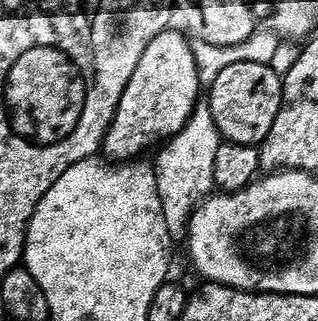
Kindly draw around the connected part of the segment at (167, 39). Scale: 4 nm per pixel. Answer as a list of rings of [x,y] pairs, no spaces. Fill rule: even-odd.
[[[172,26],[165,28],[152,39],[150,46],[146,46],[142,58],[138,58],[138,66],[134,70],[134,74],[130,74],[130,82],[126,82],[126,90],[122,90],[122,98],[118,98],[114,118],[106,130],[102,145],[103,155],[109,161],[127,162],[139,157],[143,153],[140,152],[143,148],[148,148],[151,144],[156,143],[159,145],[161,142],[167,141],[169,136],[181,132],[188,125],[188,119],[192,117],[192,112],[201,99],[202,85],[196,65],[193,41],[183,31],[175,32],[174,29],[175,27]]]

